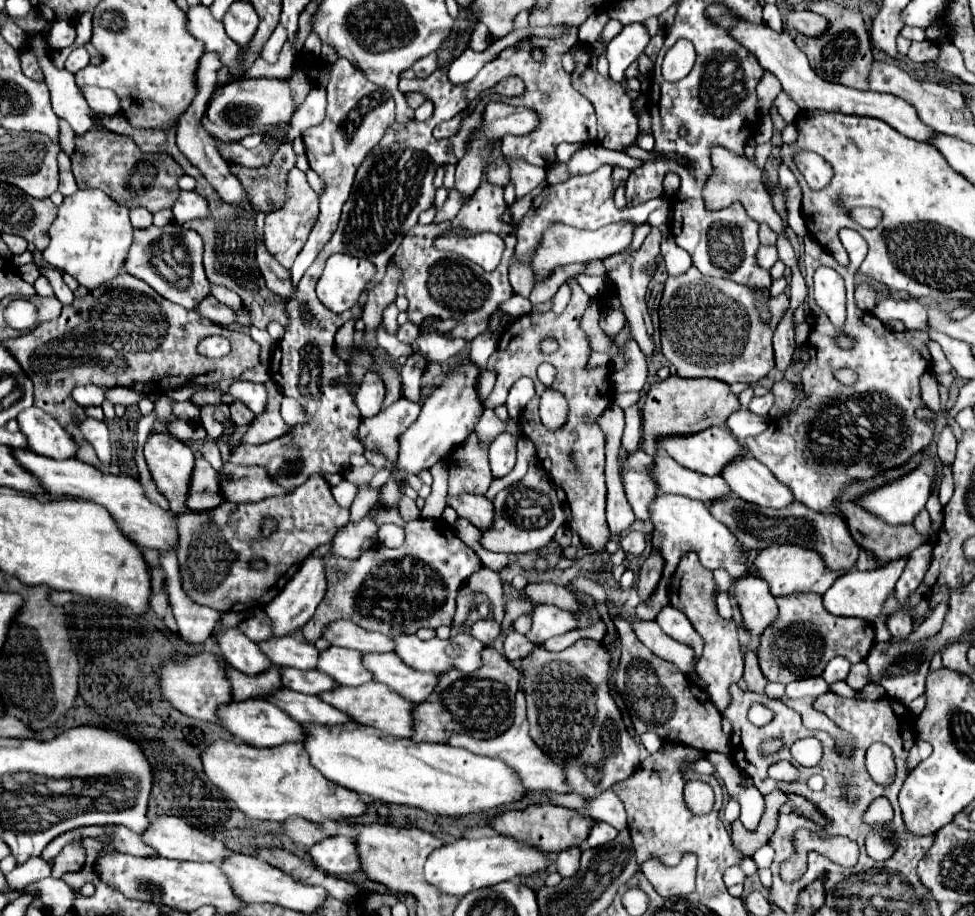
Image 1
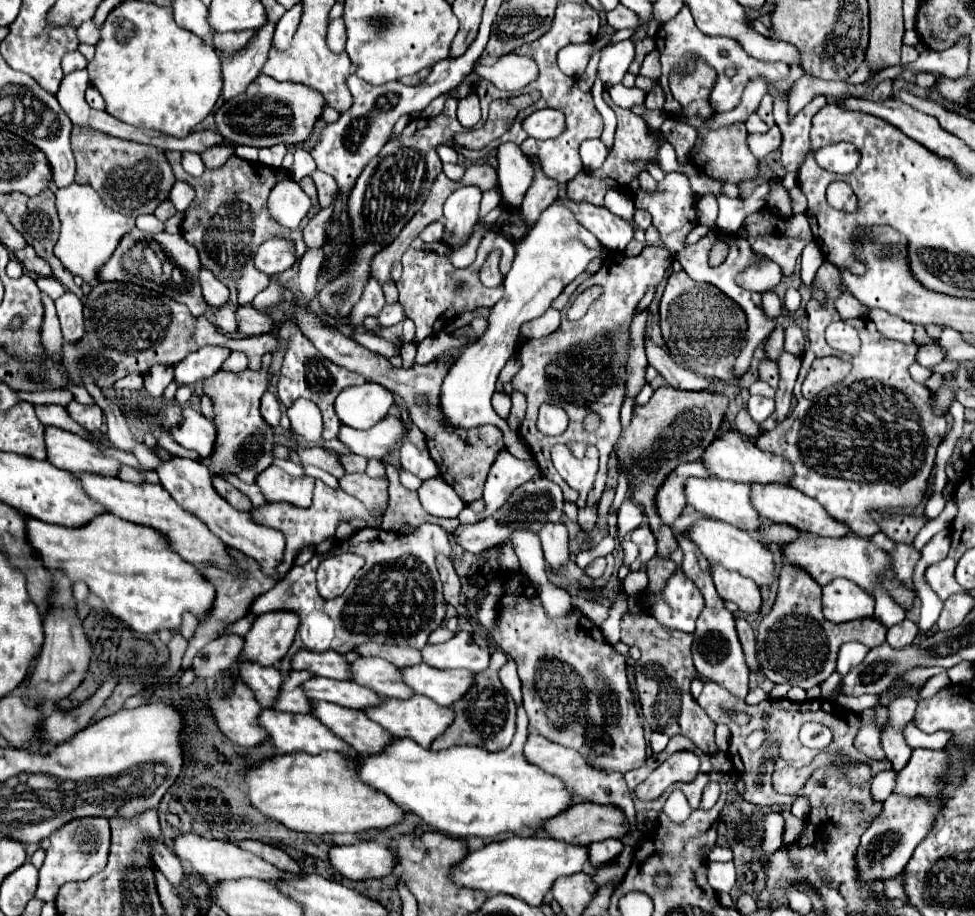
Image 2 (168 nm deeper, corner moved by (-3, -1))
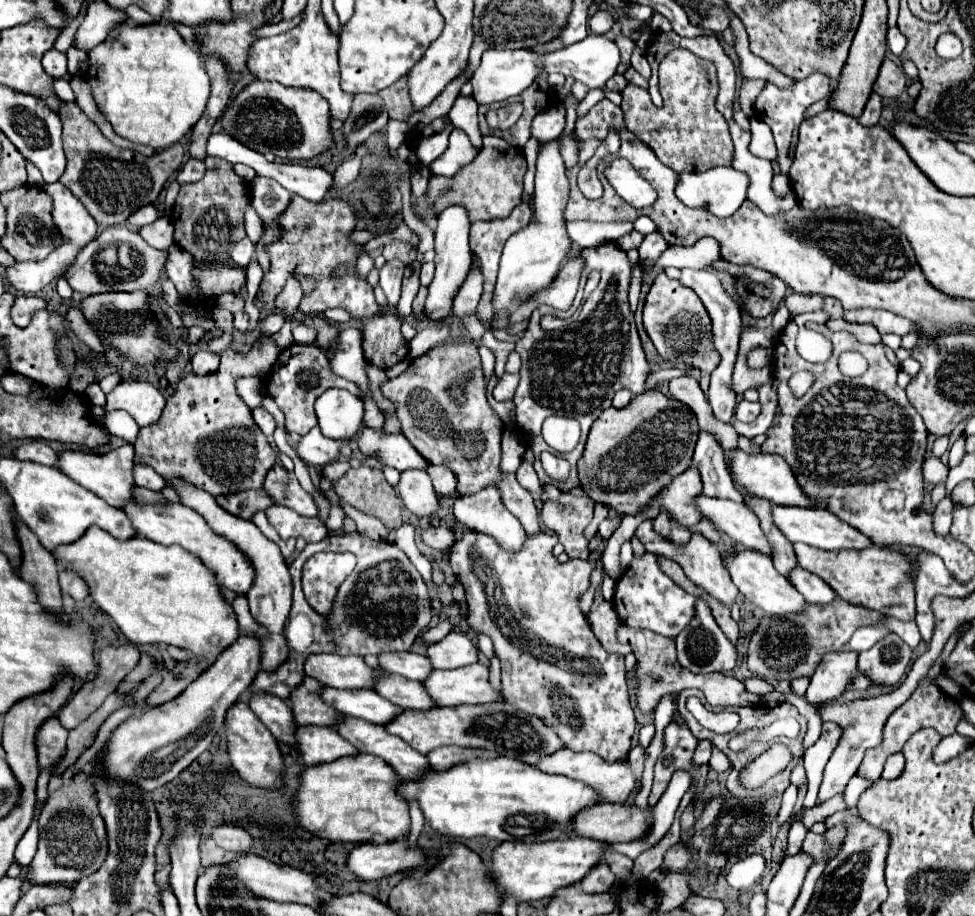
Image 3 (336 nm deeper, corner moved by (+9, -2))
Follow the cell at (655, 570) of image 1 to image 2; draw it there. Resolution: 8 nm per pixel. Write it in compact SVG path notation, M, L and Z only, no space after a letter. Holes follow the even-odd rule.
M658 387L646 405L634 409L632 423L618 441L618 457L626 467L628 481L636 485L634 501L644 505L650 529L656 537L656 557L670 559L670 553L678 547L678 541L674 531L664 527L664 523L658 519L654 511L654 495L664 477L678 463L698 461L702 457L704 449L716 439L718 427L722 427L728 403L730 401L726 395L714 391L682 391L674 387Z

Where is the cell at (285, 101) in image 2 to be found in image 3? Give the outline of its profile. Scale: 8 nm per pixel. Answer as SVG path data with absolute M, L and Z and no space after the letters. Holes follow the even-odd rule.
M254 80L226 108L222 116L222 126L226 134L250 146L252 150L260 154L272 152L276 158L290 162L310 160L326 152L334 144L330 132L328 102L314 90L288 88L278 82Z

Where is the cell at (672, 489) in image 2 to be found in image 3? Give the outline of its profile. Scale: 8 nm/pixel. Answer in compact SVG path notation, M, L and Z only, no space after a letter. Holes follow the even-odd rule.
M690 466L686 472L676 476L662 492L660 506L668 510L668 514L682 526L692 528L702 520L702 512L694 508L694 496L702 494L702 478L698 468Z

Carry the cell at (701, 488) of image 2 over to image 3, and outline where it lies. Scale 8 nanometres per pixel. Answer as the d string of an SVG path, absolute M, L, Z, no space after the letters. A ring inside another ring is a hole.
M698 496L696 506L708 520L712 520L718 532L728 534L738 544L754 552L772 556L772 548L760 528L758 516L754 516L754 512L744 502Z

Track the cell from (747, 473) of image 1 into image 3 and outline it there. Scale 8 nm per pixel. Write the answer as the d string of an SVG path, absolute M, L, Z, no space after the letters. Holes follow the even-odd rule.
M772 506L774 522L782 530L782 534L790 542L804 542L808 546L820 548L820 550L862 550L872 546L872 540L852 528L850 524L842 522L838 516L834 516L826 508L794 508L794 506Z

